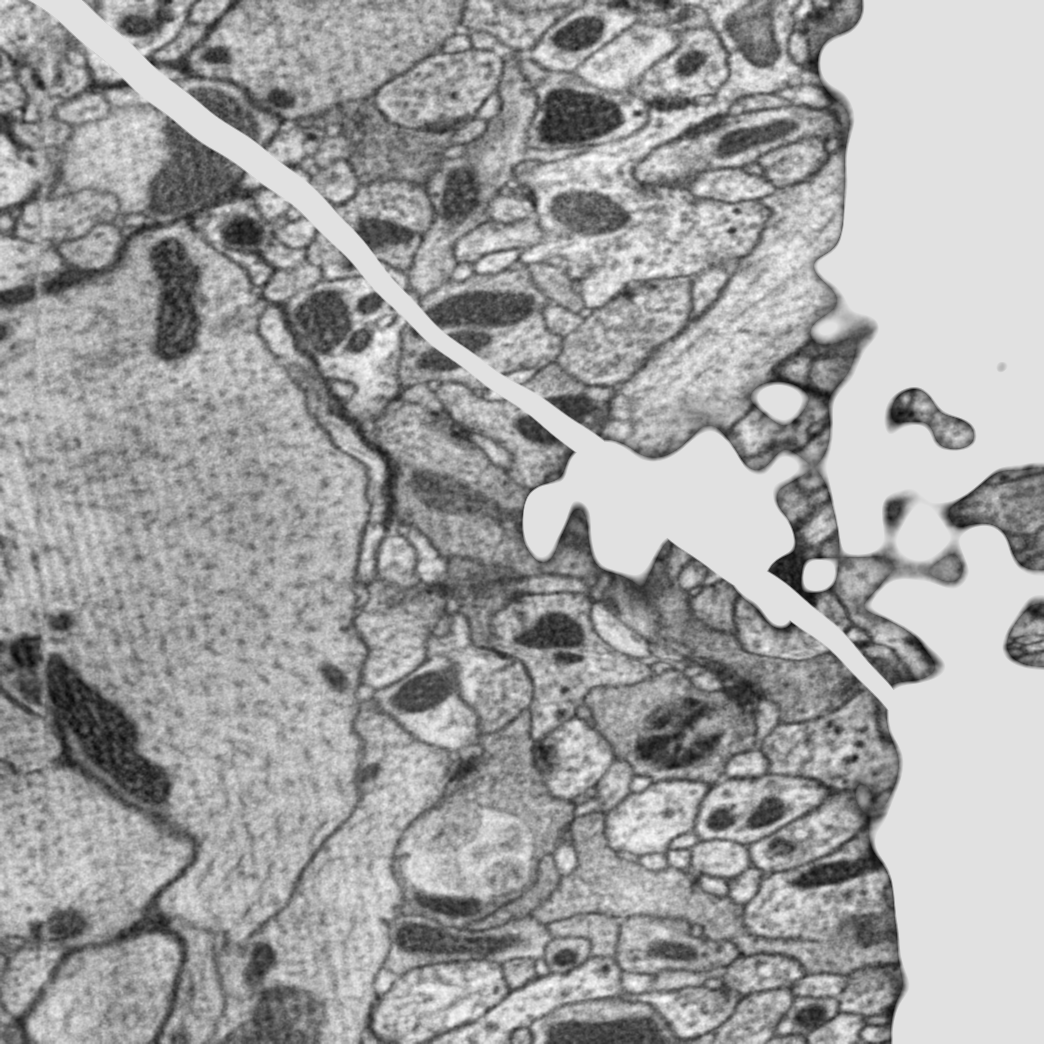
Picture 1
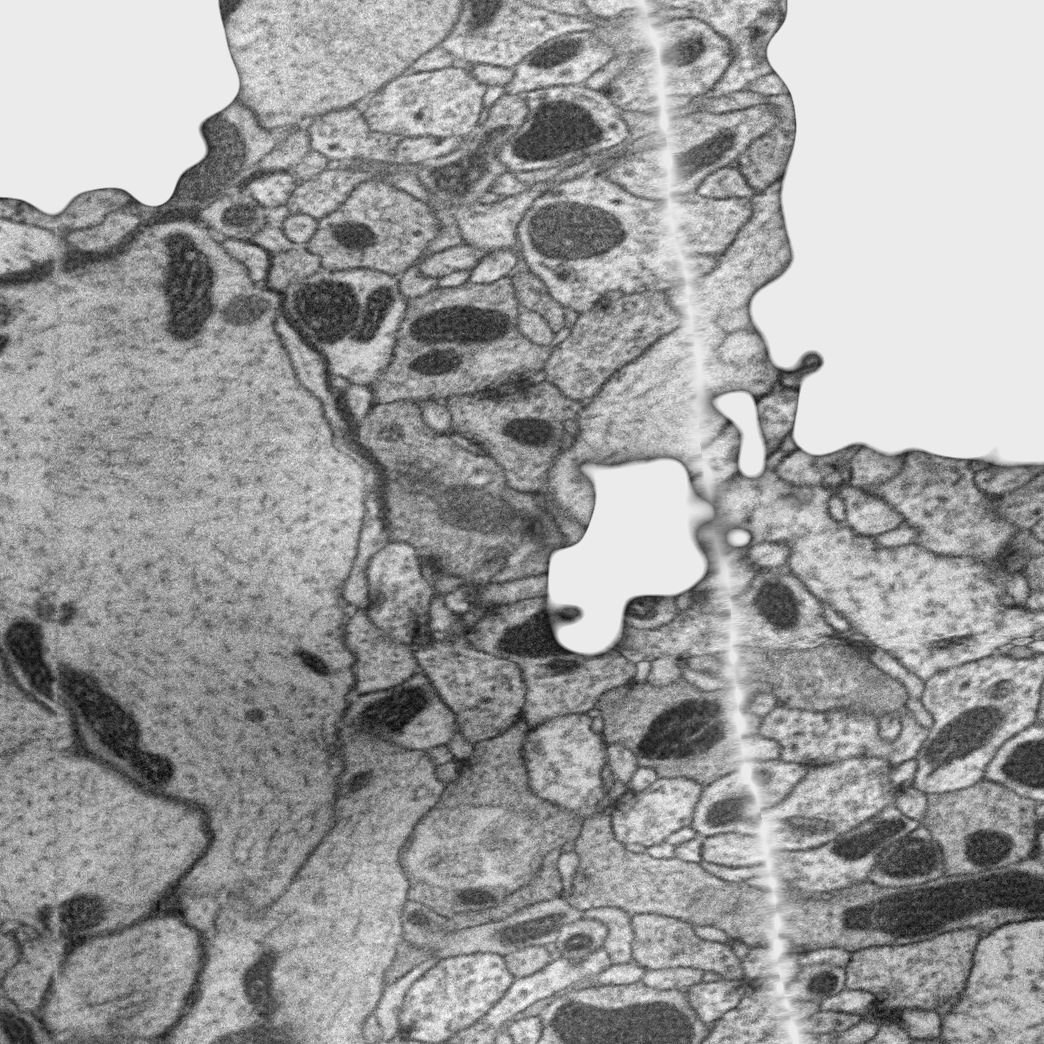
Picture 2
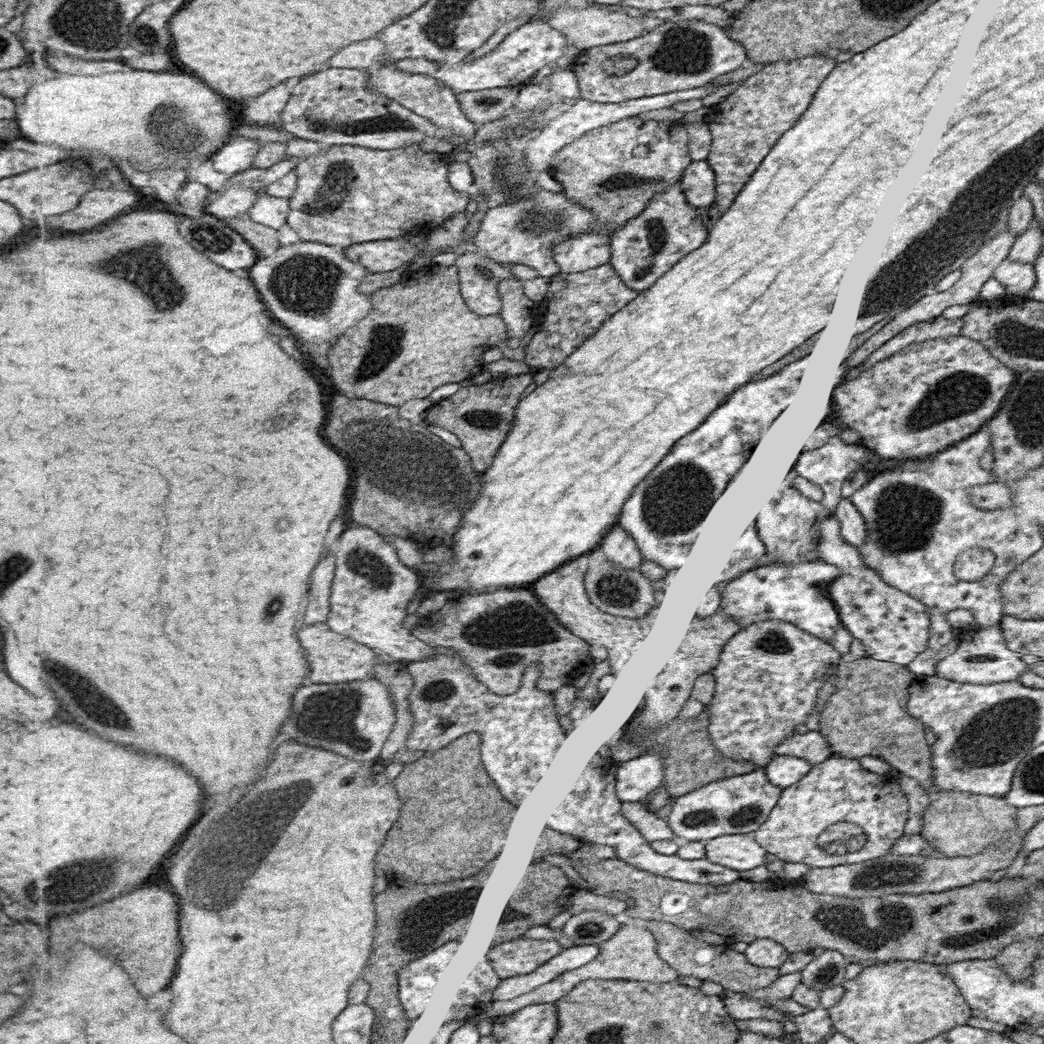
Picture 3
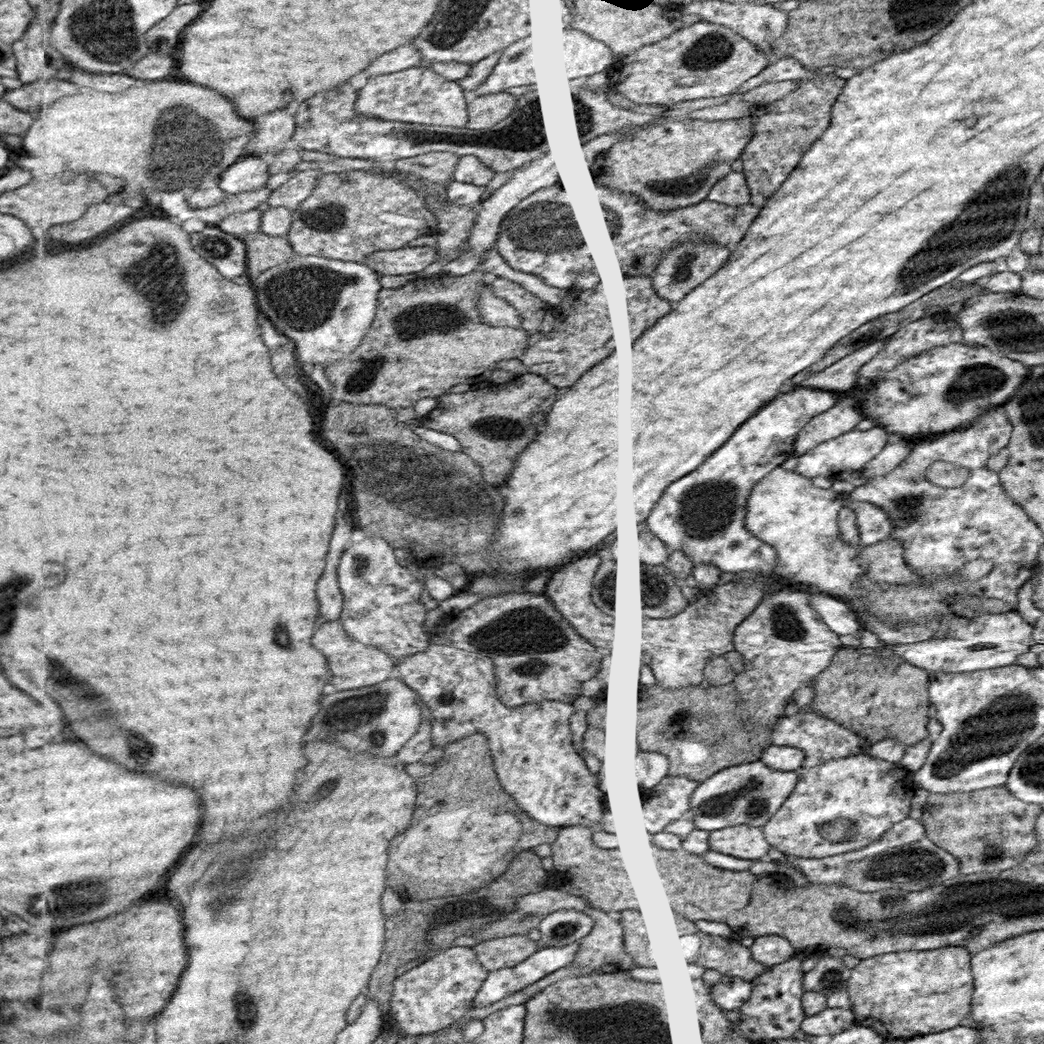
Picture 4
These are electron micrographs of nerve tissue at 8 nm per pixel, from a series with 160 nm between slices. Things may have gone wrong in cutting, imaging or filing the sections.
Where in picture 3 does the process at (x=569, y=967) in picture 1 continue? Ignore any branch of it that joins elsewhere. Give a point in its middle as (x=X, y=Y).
(x=587, y=928)

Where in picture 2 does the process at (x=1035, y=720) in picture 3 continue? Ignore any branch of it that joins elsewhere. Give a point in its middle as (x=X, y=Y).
(x=974, y=708)

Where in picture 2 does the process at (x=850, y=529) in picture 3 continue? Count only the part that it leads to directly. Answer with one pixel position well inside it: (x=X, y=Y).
(x=868, y=516)

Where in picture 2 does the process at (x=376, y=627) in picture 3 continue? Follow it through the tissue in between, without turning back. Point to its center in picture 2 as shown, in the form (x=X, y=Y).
(x=401, y=597)

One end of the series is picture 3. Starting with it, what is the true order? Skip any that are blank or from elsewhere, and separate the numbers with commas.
3, 4, 2, 1

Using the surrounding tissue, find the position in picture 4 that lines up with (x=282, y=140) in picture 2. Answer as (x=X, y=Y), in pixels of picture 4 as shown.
(x=270, y=134)

